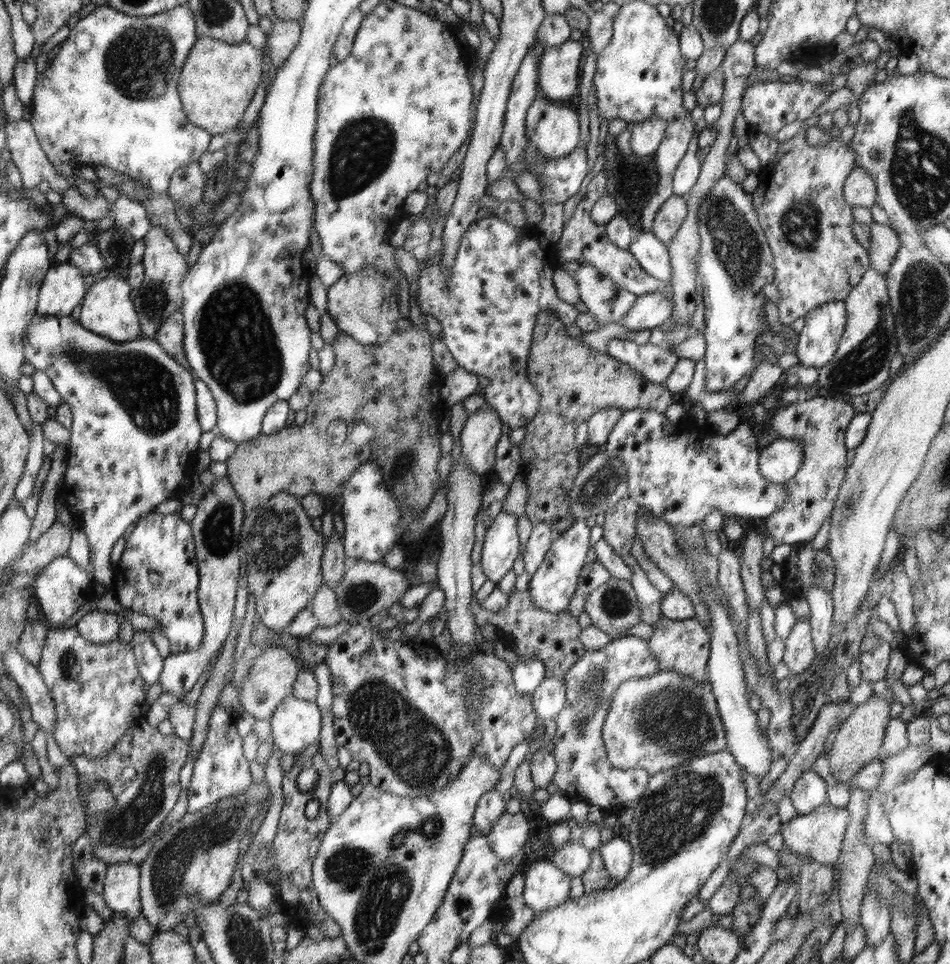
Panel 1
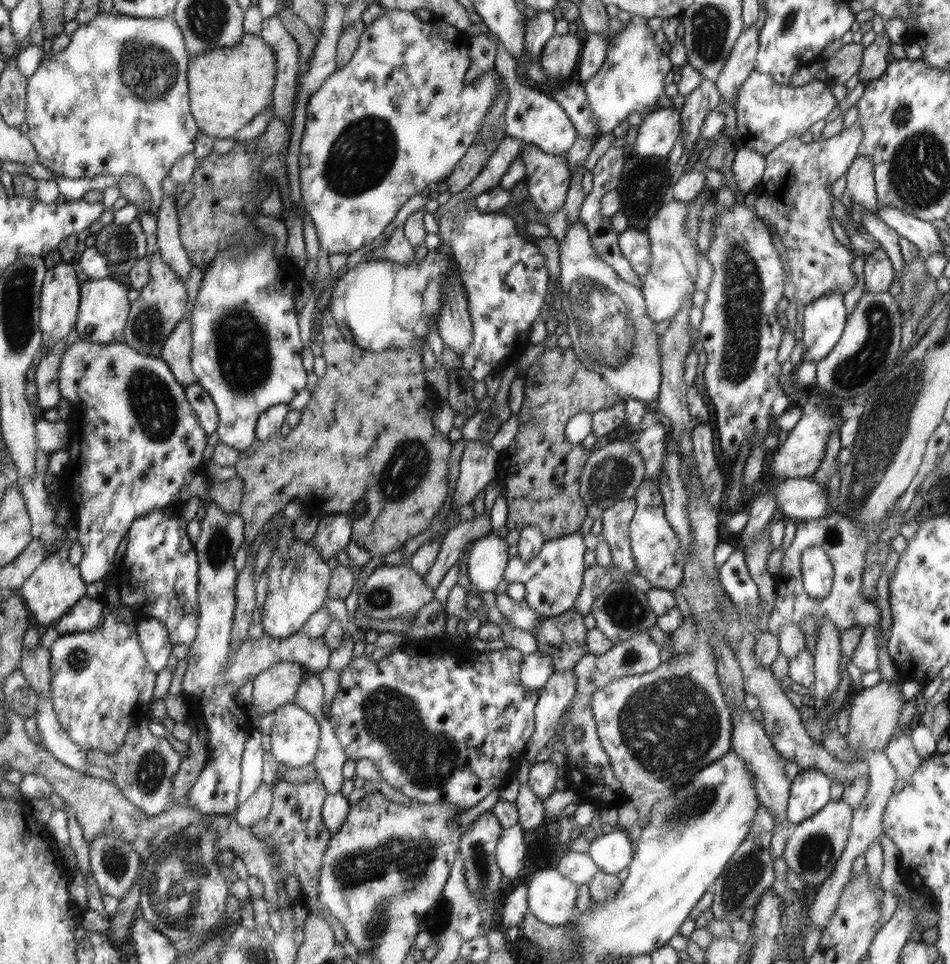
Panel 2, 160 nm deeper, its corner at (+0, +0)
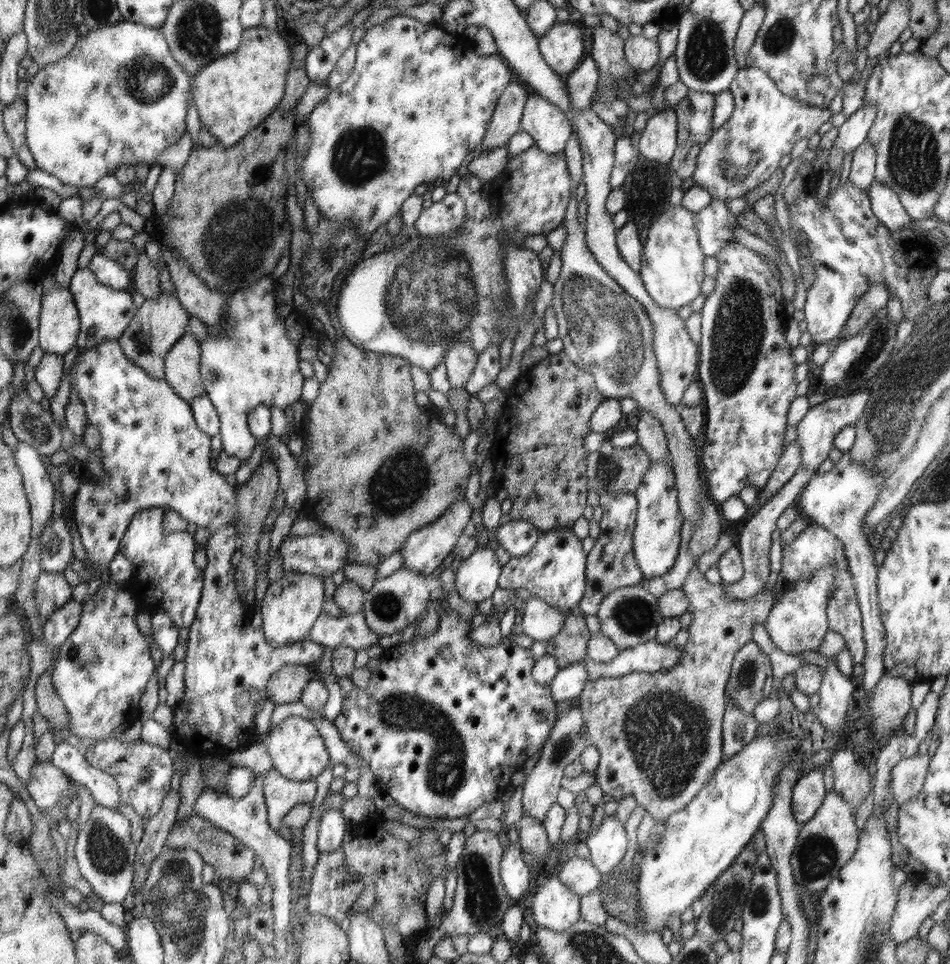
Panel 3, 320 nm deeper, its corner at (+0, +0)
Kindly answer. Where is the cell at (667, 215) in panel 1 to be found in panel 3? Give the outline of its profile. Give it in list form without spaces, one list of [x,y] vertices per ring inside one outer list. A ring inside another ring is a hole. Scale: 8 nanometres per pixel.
[[[669,205],[650,226],[639,270],[649,295],[661,307],[678,310],[700,296],[704,282],[705,254],[695,229],[694,213],[682,205]]]

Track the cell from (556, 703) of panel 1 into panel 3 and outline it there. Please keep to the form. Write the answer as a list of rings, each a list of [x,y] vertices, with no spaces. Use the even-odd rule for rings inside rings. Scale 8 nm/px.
[[[578,662],[558,670],[548,686],[557,704],[563,700],[571,701],[572,698],[578,698],[588,681],[588,671],[584,668],[584,663]]]

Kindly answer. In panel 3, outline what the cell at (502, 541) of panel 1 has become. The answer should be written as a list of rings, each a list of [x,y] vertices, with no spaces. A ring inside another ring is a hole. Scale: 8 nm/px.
[[[488,546],[477,548],[456,570],[455,590],[458,596],[471,603],[480,603],[490,599],[498,588],[500,564],[494,556],[494,550]]]

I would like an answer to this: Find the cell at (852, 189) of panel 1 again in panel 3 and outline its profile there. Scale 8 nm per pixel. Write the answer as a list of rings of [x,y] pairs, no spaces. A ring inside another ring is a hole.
[[[864,141],[852,154],[849,182],[856,188],[862,188],[864,192],[870,190],[875,180],[875,162],[877,159],[873,144]]]

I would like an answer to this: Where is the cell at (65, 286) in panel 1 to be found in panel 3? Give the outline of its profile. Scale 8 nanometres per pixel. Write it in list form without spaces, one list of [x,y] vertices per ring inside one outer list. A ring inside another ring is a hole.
[[[54,267],[42,277],[42,302],[39,315],[39,346],[44,353],[68,354],[81,330],[78,320],[78,305],[70,288],[60,286],[53,276]]]

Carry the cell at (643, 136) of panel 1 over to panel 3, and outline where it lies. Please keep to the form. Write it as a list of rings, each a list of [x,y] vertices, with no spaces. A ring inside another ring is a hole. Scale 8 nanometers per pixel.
[[[661,110],[652,116],[635,145],[640,156],[645,160],[668,164],[677,147],[677,125],[678,118],[672,110]]]

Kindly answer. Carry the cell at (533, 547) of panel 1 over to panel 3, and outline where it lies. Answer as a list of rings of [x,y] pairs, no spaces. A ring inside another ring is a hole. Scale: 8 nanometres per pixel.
[[[505,519],[495,530],[498,544],[504,547],[511,557],[524,557],[539,542],[540,530],[531,523]]]

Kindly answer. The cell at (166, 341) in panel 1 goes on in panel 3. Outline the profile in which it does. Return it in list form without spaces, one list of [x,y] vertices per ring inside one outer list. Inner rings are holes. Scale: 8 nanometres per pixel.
[[[188,331],[166,358],[168,384],[189,403],[206,394],[206,384],[201,376],[201,351],[202,344]]]

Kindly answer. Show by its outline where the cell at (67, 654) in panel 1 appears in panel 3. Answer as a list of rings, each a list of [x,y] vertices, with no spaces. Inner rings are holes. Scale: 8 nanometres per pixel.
[[[114,580],[100,586],[96,594],[83,603],[82,614],[71,636],[58,647],[58,659],[51,668],[51,679],[60,700],[69,712],[69,728],[72,734],[80,738],[92,738],[95,741],[110,739],[112,732],[134,720],[138,716],[138,702],[154,674],[154,662],[150,658],[148,640],[136,626],[136,602],[132,594],[126,594],[124,587],[118,586]]]

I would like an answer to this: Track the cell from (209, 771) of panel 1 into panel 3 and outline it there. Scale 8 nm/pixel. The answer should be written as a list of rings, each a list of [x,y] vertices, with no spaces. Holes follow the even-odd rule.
[[[226,525],[224,529],[210,533],[205,548],[208,564],[203,571],[204,589],[202,600],[197,606],[196,616],[189,626],[188,651],[185,659],[185,691],[182,700],[175,706],[172,721],[173,740],[181,744],[182,749],[189,754],[210,755],[221,754],[248,747],[252,740],[246,739],[248,730],[254,730],[254,715],[256,706],[267,698],[268,682],[276,671],[288,665],[315,666],[320,662],[326,646],[306,638],[304,641],[287,646],[268,644],[264,633],[254,629],[250,622],[246,624],[246,610],[240,604],[242,597],[238,592],[238,582],[234,582],[234,566],[230,562],[234,550],[238,548],[238,530],[236,526]]]

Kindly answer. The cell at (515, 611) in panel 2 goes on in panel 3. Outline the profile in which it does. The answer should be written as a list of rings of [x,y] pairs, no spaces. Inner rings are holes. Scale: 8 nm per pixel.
[[[530,596],[526,600],[520,626],[523,628],[523,634],[530,636],[534,641],[546,642],[559,634],[569,613],[562,612],[562,610]]]

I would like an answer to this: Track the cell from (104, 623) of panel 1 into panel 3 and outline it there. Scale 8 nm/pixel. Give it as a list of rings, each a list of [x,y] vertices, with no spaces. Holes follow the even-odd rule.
[[[70,600],[68,604],[57,608],[48,616],[46,622],[43,622],[44,640],[57,648],[64,644],[72,632],[75,631],[76,626],[78,626],[83,605]]]

